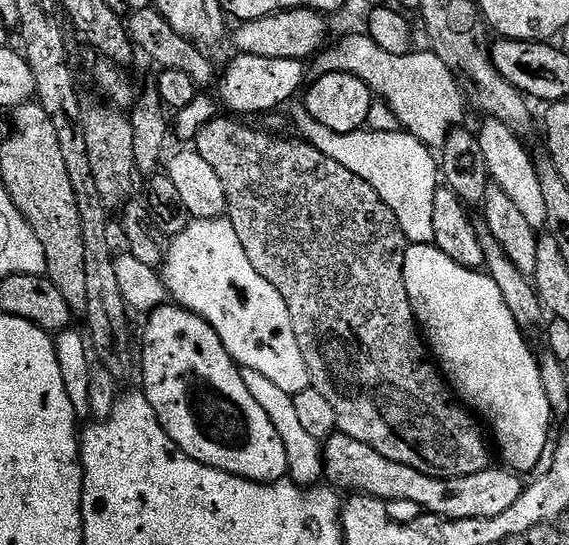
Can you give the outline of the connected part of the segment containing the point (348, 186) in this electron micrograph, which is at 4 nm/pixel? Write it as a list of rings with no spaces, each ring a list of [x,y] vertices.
[[[217,118],[205,125],[196,136],[194,150],[202,154],[202,158],[206,158],[206,163],[222,181],[222,190],[226,190],[228,203],[226,218],[234,226],[238,239],[242,241],[242,250],[246,250],[246,258],[250,258],[250,266],[254,266],[254,270],[258,270],[258,274],[262,274],[262,278],[266,278],[266,282],[270,282],[270,286],[274,286],[274,290],[282,294],[282,302],[286,302],[286,310],[290,310],[290,326],[294,326],[294,338],[298,338],[298,350],[302,350],[306,370],[312,379],[311,387],[316,388],[318,394],[324,395],[330,401],[330,406],[334,406],[337,429],[345,432],[350,438],[358,438],[358,442],[364,442],[366,446],[378,450],[382,458],[390,458],[390,462],[400,462],[402,466],[410,466],[410,470],[418,470],[418,474],[449,480],[485,472],[490,467],[489,441],[481,425],[470,415],[469,409],[461,406],[454,399],[445,377],[438,371],[437,365],[433,363],[426,351],[416,315],[412,313],[404,281],[404,255],[409,242],[399,228],[399,220],[390,206],[368,182],[363,181],[357,174],[352,174],[350,170],[346,170],[346,167],[338,165],[333,159],[322,154],[321,150],[315,149],[304,140],[300,138],[283,140],[285,138],[283,135],[273,134],[259,127],[251,128],[248,124],[239,124],[241,121],[236,118],[228,119],[230,120]]]

